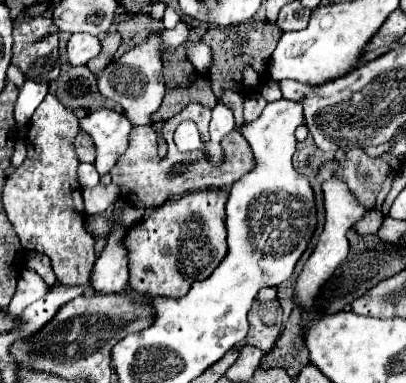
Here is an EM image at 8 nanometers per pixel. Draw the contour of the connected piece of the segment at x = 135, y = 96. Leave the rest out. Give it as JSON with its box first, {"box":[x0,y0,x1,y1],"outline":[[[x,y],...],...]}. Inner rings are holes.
{"box":[97,20,191,126],"outline":[[[179,20],[179,24],[175,28],[165,28],[161,32],[151,32],[147,36],[145,42],[141,42],[139,46],[127,50],[119,60],[111,62],[97,78],[97,86],[99,92],[109,98],[115,100],[117,104],[123,106],[125,116],[135,124],[135,126],[145,126],[151,124],[151,114],[159,110],[163,96],[165,96],[165,84],[163,84],[163,46],[171,48],[171,46],[181,46],[187,42],[191,32],[191,26],[185,20]]]}

